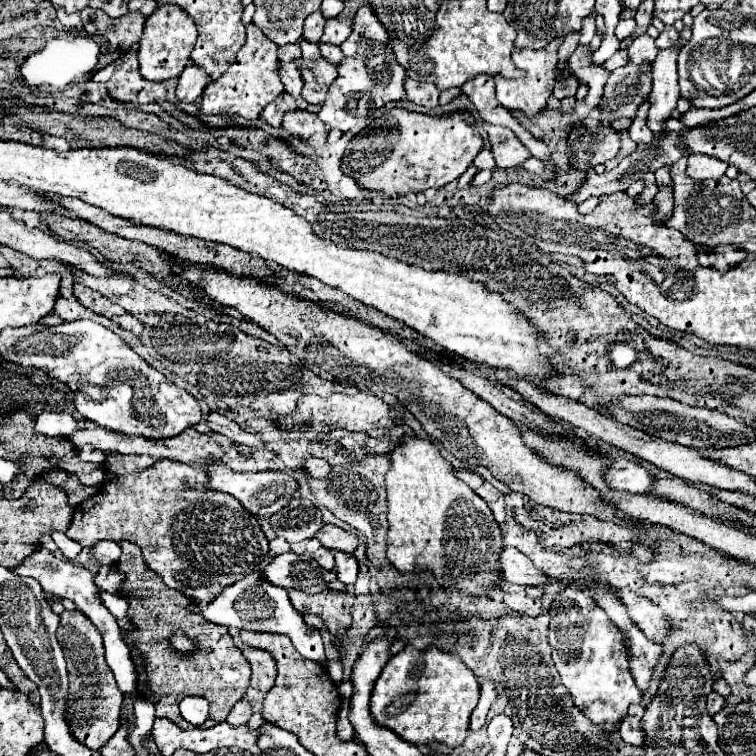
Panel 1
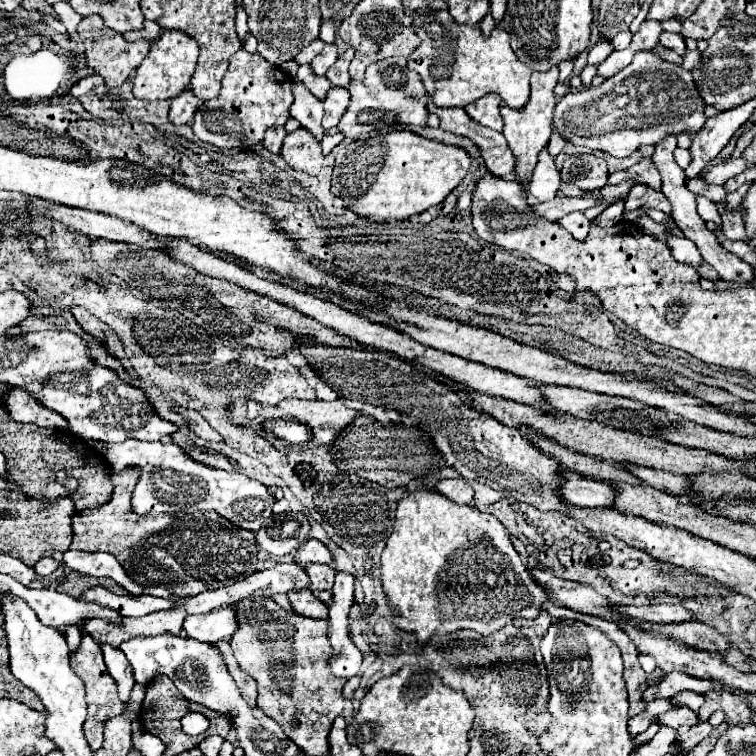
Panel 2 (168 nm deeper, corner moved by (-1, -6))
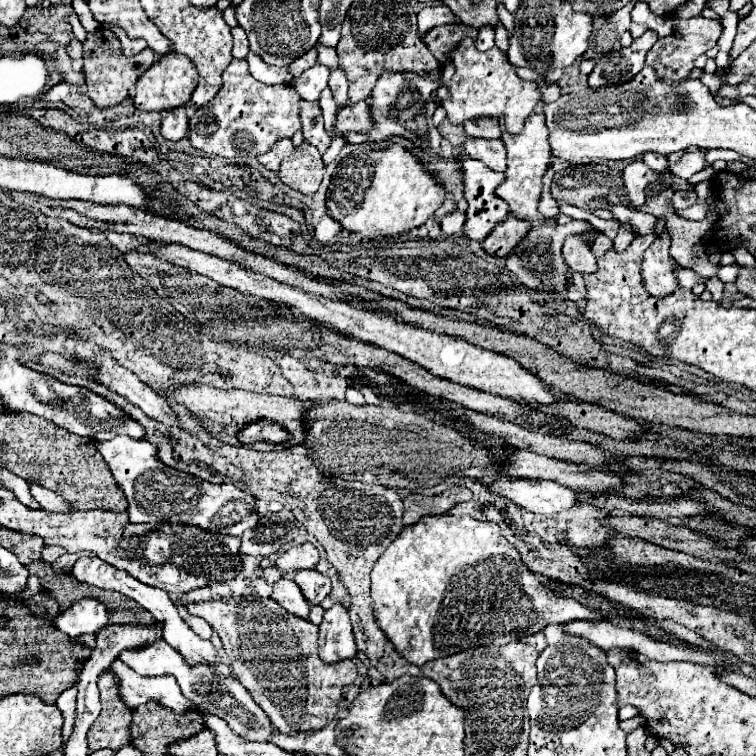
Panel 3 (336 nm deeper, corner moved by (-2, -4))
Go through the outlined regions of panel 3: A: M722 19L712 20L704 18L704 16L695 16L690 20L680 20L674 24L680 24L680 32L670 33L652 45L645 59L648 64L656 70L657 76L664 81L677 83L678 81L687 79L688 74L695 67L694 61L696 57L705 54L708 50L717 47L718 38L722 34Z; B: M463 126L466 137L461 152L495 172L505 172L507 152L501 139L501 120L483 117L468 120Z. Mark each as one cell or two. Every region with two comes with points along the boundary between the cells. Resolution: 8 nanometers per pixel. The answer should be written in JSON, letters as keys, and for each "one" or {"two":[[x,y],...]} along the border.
{"A":"one","B":{"two":[[466,135],[479,136],[481,138],[500,138]]}}

